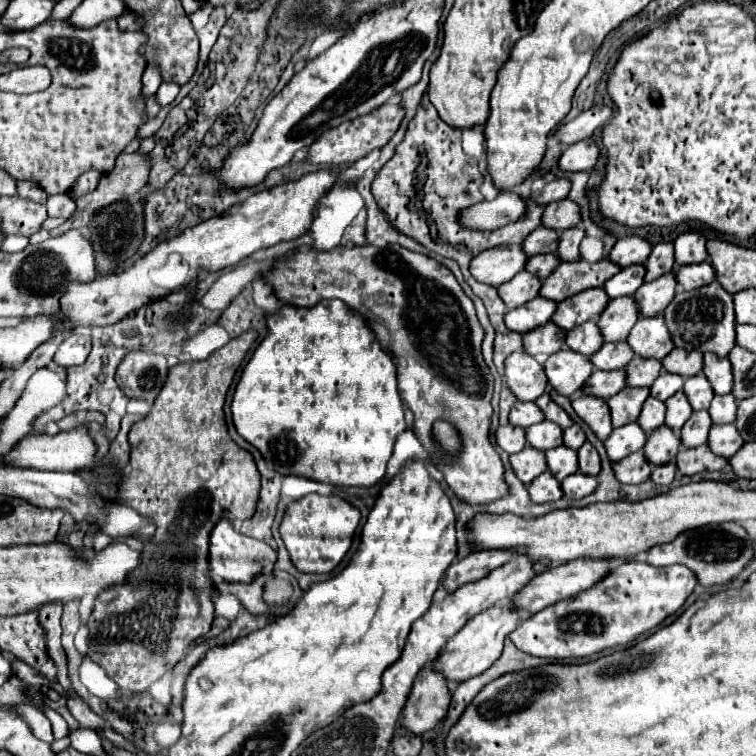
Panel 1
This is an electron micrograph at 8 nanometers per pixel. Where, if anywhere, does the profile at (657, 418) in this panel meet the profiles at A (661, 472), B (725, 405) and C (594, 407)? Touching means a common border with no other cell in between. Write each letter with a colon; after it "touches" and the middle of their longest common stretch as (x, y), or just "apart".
A: apart
B: apart
C: apart

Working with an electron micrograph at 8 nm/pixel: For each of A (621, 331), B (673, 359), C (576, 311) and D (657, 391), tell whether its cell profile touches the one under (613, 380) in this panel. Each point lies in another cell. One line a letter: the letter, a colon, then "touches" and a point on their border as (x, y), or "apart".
A: apart
B: apart
C: apart
D: apart

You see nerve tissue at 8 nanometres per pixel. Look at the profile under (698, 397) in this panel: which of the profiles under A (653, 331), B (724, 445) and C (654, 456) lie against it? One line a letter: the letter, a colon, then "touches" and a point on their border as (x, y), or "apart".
A: apart
B: apart
C: apart

